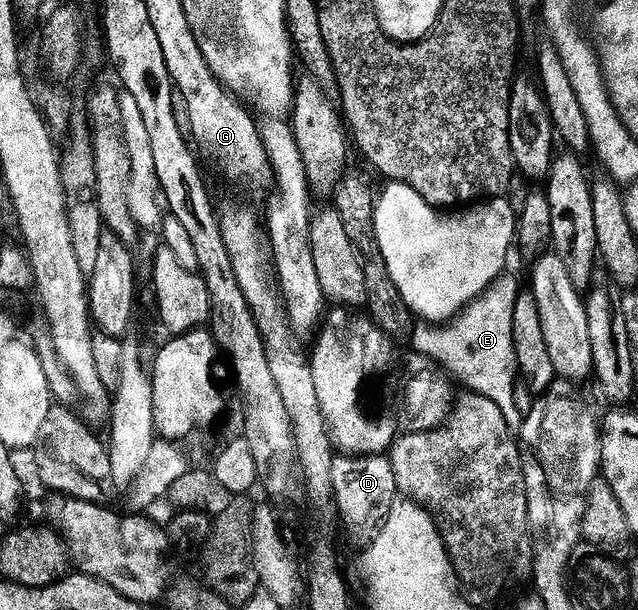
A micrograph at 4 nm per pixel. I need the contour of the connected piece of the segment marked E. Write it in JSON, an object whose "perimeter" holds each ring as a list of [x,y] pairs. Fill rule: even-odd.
{"perimeter":[[[499,278],[490,285],[476,306],[461,309],[448,324],[428,327],[431,328],[428,331],[423,328],[424,325],[416,325],[409,342],[412,344],[412,351],[437,361],[461,386],[463,384],[467,387],[465,389],[470,393],[495,402],[503,410],[503,418],[506,419],[508,428],[515,432],[525,424],[519,410],[515,408],[514,388],[519,382],[520,368],[518,358],[515,357],[511,327],[521,286],[515,280],[505,279]],[[491,305],[493,310],[487,310]]]}

